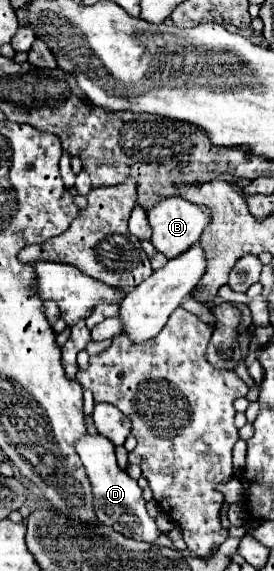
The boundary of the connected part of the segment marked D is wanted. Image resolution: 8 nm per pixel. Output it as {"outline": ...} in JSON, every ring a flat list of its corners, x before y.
{"outline":[[86,433,84,437,80,437,80,441,76,441,74,449,76,449,76,453,86,469,86,475,90,479,90,485,92,485,96,517,104,525,110,525,112,529,116,529,118,533,122,533,130,539,156,543,158,535,160,535,156,521,146,513,146,501,142,499,142,489,138,487,136,479,132,479,124,469,118,467,114,443,108,441,108,437,100,435,100,433,96,433,96,435]]}

